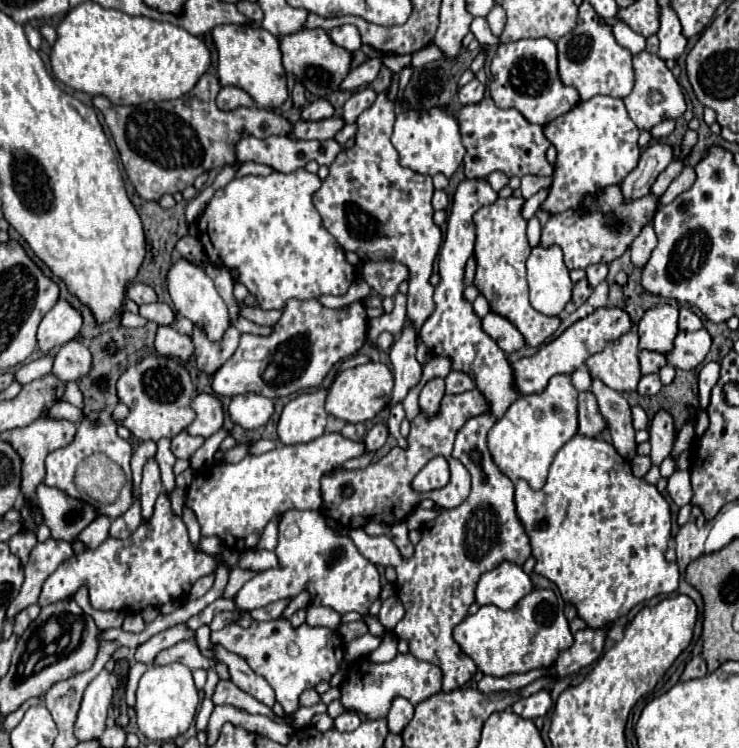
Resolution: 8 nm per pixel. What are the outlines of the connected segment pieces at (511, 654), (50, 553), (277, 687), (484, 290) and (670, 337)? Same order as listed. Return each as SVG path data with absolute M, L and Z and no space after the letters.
M533 589L513 609L503 611L495 605L483 605L475 615L465 617L455 629L453 639L475 665L491 677L527 673L549 667L559 653L573 645L573 633L563 615L563 607L551 589Z
M49 537L43 543L37 543L29 555L29 561L24 567L24 581L19 595L11 601L7 609L7 617L15 617L25 607L37 603L41 585L49 577L49 569L57 569L65 559L75 555L73 551L75 541L57 541Z
M279 617L279 619L273 619L273 621L253 621L251 627L247 627L247 629L243 629L239 625L227 625L221 631L213 631L211 633L211 641L223 645L231 653L237 653L237 655L245 657L245 661L249 663L249 667L257 675L265 677L267 683L273 687L275 697L281 703L281 707L283 707L285 713L295 713L297 711L297 707L299 707L299 695L305 689L315 689L317 683L329 681L333 677L333 673L339 669L339 663L343 659L343 645L345 645L343 639L335 631L331 631L327 627L311 627L311 625L303 623L301 627L295 629L289 623L289 619L285 619L285 617Z
M507 197L497 199L493 205L487 205L475 213L475 261L477 261L477 273L475 273L475 287L479 293L489 301L491 311L507 317L519 331L523 331L523 337L527 345L537 347L547 337L555 333L559 327L559 317L547 317L539 311L535 311L529 303L529 289L525 279L525 263L531 253L531 247L527 243L527 221L519 217L519 205L523 205L523 197Z
M657 305L645 311L639 321L639 349L671 353L673 341L679 333L679 309L671 305Z

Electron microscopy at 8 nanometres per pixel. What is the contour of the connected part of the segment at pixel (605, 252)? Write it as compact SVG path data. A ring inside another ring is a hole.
M617 185L607 187L599 195L587 197L581 213L569 209L565 213L549 217L541 233L541 245L543 247L559 245L563 249L567 269L585 269L587 265L593 263L611 263L613 259L625 253L625 249L639 235L643 225L651 219L655 209L657 209L657 197L653 195L641 197L639 201L623 203L623 195L619 193L619 187Z

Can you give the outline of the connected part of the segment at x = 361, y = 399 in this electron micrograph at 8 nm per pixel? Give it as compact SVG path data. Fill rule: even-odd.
M365 363L357 365L353 369L341 371L333 385L329 387L327 401L325 401L325 411L345 423L363 423L373 419L389 401L393 391L393 375L383 363Z

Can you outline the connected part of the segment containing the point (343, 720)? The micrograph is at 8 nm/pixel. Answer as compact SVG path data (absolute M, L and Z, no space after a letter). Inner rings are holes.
M347 711L335 719L337 731L355 731L359 725L361 725L361 721L359 721L359 715L355 711Z

